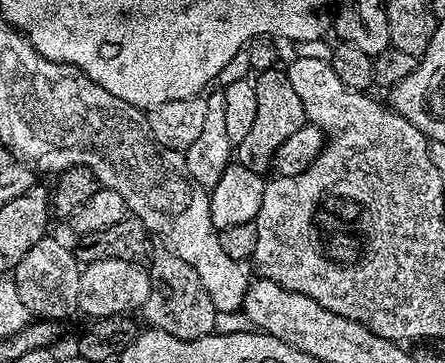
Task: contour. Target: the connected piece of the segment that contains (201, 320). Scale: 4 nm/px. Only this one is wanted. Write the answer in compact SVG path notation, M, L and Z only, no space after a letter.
M168 249L154 250L147 267L147 284L149 296L145 299L145 319L154 331L171 333L171 337L180 339L198 339L214 334L218 330L219 313L199 281L199 273L183 257Z

